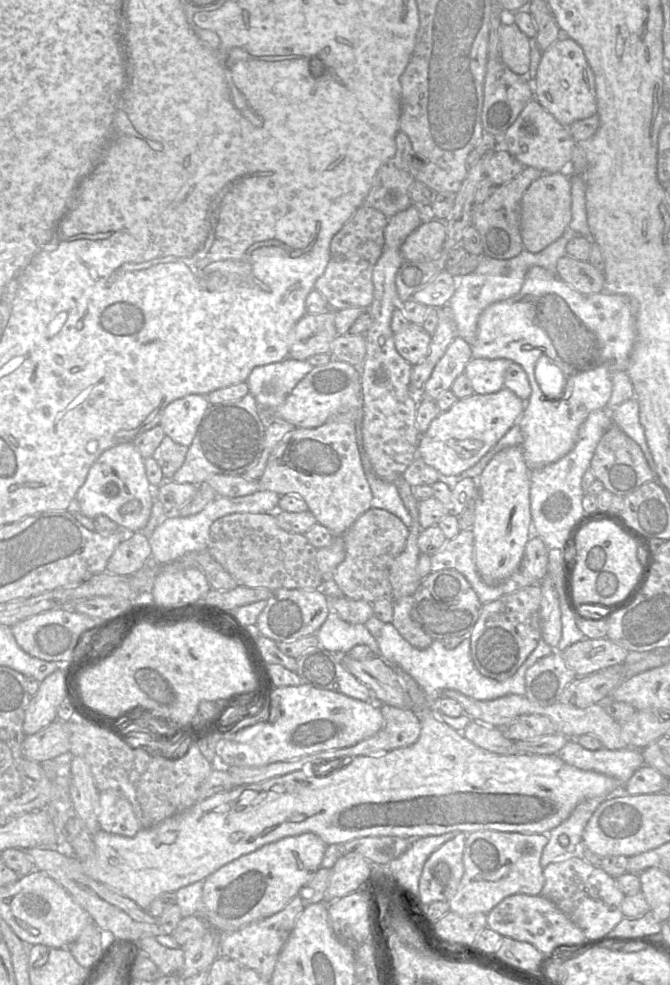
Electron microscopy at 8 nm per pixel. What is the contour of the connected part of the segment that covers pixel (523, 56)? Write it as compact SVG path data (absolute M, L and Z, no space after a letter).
M501 24L500 34L500 60L514 73L529 78L531 63L531 40L520 30L517 24Z

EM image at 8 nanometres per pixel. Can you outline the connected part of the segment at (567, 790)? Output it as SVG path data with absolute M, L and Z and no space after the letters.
M433 703L417 705L412 709L421 723L421 734L418 740L407 747L396 748L385 753L352 757L346 766L322 777L308 776L302 770L293 771L283 776L274 777L263 782L234 786L232 789L216 793L195 803L189 809L176 813L150 828L141 828L135 836L126 837L108 833L99 829L93 834L95 851L92 857L82 862L83 870L94 880L103 883L118 893L133 900L141 909L147 911L151 902L164 892L176 892L178 889L197 881L204 881L210 874L222 866L251 853L265 844L278 841L284 837L312 832L323 839L328 845L344 844L356 838L368 836L398 836L403 838L422 838L425 836L442 835L452 831L471 833L476 831L517 832L522 834L547 834L566 820L575 807L581 802L599 796L607 796L621 792L621 784L614 778L593 771L584 771L563 762L556 755L506 754L500 755L480 748L466 739L461 732L450 727L436 717Z

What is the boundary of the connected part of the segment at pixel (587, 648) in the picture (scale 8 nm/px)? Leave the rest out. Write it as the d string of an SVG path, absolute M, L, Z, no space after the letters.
M598 638L578 641L561 654L576 676L582 677L623 663L629 651L609 638Z

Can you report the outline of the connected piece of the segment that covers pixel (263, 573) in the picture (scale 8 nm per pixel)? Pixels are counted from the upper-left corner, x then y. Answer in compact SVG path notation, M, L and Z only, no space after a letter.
M233 513L215 520L209 529L207 552L238 583L250 588L267 588L271 591L286 589L321 589L323 582L317 563L317 549L304 534L289 533L281 529L273 514Z

